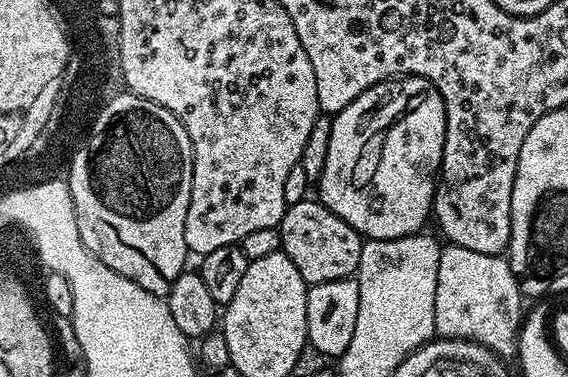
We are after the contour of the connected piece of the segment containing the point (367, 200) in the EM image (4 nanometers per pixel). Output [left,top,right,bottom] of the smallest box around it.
[317,76,447,240]

